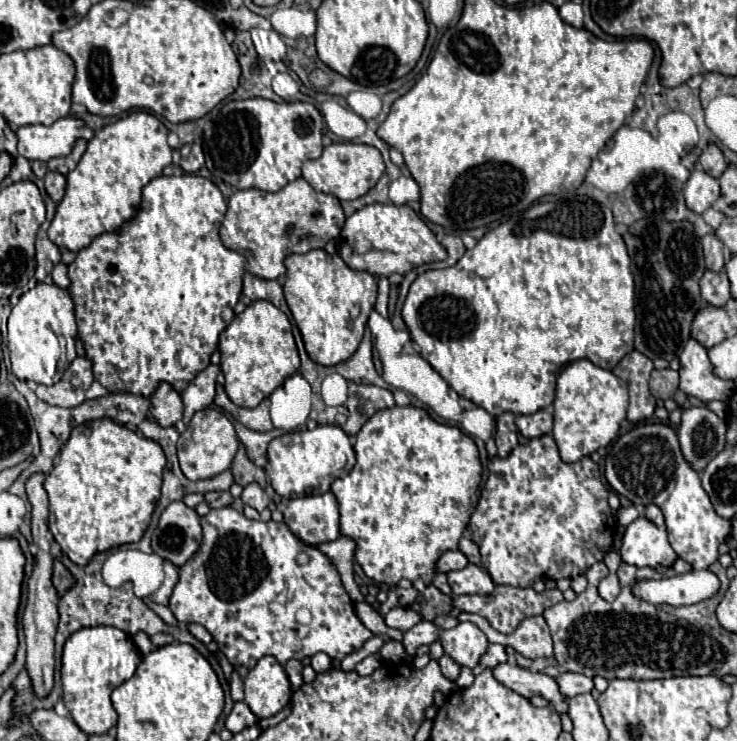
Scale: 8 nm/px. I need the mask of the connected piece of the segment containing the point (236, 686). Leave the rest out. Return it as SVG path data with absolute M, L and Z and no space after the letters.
M236 669L231 674L230 693L233 701L244 700L244 683Z

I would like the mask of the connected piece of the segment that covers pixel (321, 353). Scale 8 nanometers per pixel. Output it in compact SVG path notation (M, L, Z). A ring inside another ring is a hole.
M313 249L303 255L289 255L285 259L285 267L285 299L303 335L309 357L325 367L351 359L363 339L369 313L375 307L377 283L373 275L349 269L339 255L329 255L323 249Z

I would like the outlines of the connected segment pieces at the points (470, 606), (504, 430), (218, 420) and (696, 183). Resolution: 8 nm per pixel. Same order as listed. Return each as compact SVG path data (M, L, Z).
M497 585L495 591L489 593L489 595L457 595L457 597L453 597L453 607L457 607L459 611L477 613L477 615L485 617L493 625L493 629L497 629L499 633L511 635L523 619L543 615L545 609L549 609L549 607L561 603L561 601L563 601L563 593L559 589L545 591L545 593L539 595L531 587L529 589L513 589L513 587L507 587L507 585Z
M501 413L495 417L495 443L499 449L499 457L507 457L509 451L519 443L513 413Z
M201 409L193 415L191 423L187 425L187 429L181 433L179 441L177 441L177 457L179 457L179 465L185 473L187 479L191 481L199 481L199 479L209 479L225 469L229 469L235 453L237 453L239 441L235 435L235 429L231 425L231 421L219 411L219 409Z
M693 169L689 181L685 183L682 191L685 195L685 203L695 213L703 213L707 207L711 207L719 197L719 181L705 173L703 169Z

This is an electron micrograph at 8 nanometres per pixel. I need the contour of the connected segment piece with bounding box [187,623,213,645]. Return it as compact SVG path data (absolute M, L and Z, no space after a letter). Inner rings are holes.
M191 623L187 625L187 629L193 636L206 645L213 640L211 634L202 625Z

